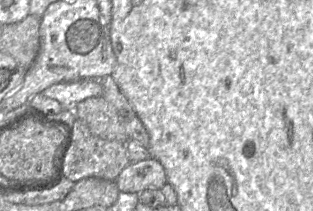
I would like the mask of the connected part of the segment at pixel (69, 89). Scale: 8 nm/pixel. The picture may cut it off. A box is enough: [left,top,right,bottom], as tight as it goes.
[42,80,103,111]

